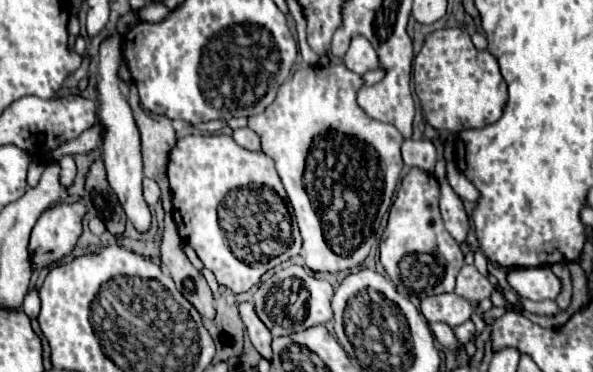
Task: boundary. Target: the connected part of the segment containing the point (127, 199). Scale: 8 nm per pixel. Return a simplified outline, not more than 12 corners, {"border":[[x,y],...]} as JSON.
{"border":[[120,38],[98,56],[98,120],[108,182],[138,232],[142,196],[140,134],[120,92]]}

